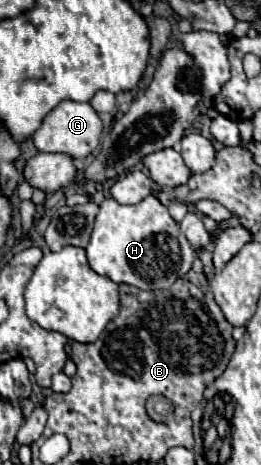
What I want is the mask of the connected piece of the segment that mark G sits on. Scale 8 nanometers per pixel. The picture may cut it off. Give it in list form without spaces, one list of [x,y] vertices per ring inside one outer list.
[[[62,101],[56,109],[52,109],[40,129],[32,135],[34,147],[42,153],[66,153],[72,159],[88,157],[100,143],[102,135],[102,121],[98,113],[90,107],[90,103],[76,103],[76,101]]]

